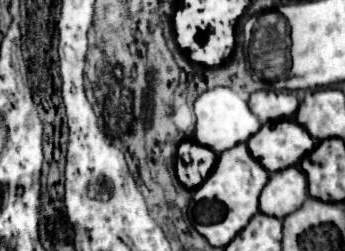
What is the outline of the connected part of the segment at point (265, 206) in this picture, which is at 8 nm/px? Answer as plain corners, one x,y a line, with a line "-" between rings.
290,166
282,172
272,172
268,184
260,194
260,212
284,218
294,208
300,208
308,198
306,174
298,166

